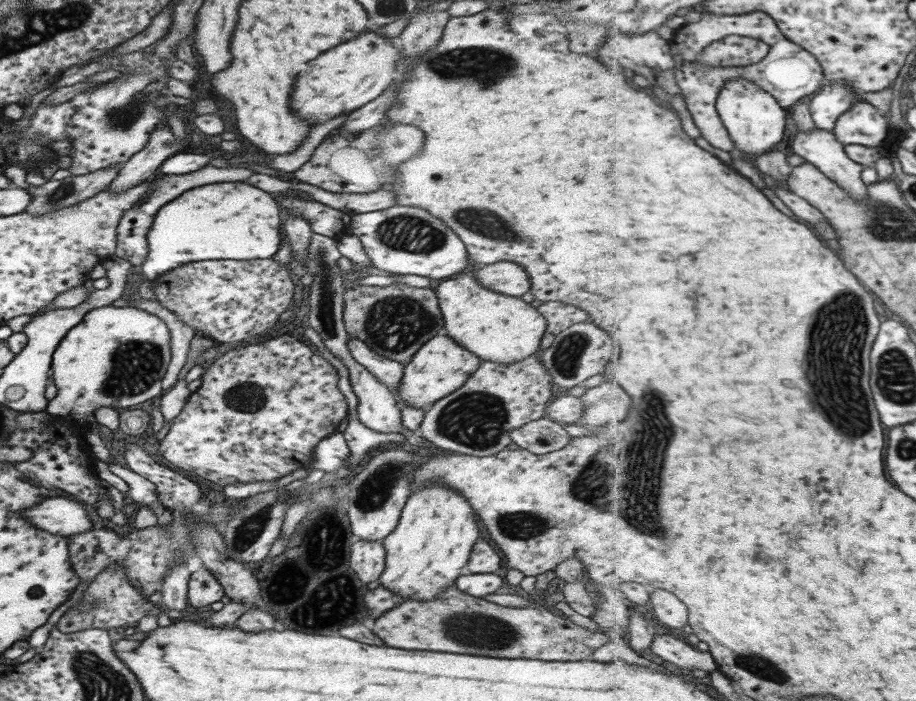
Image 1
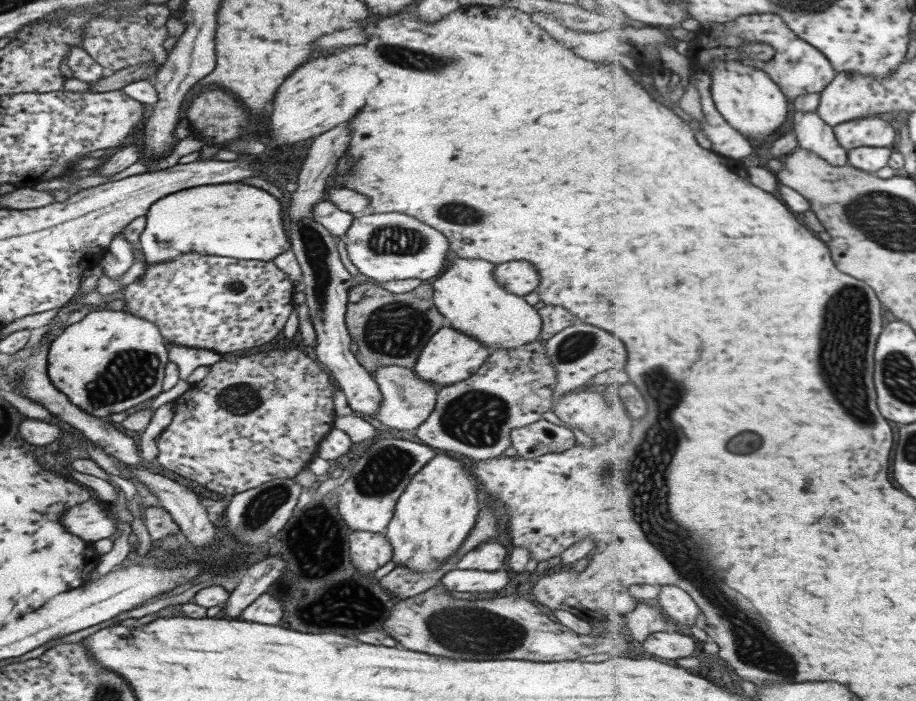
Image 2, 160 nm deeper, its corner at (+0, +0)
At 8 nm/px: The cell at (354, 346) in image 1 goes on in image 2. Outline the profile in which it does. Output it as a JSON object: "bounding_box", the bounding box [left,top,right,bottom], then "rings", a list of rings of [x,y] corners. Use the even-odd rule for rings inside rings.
{"bounding_box":[373,365,439,430],"rings":[[[395,365],[380,366],[373,374],[382,394],[381,402],[374,414],[375,420],[395,430],[413,430],[417,428],[434,409],[439,386],[432,382],[418,379],[409,368]]]}

